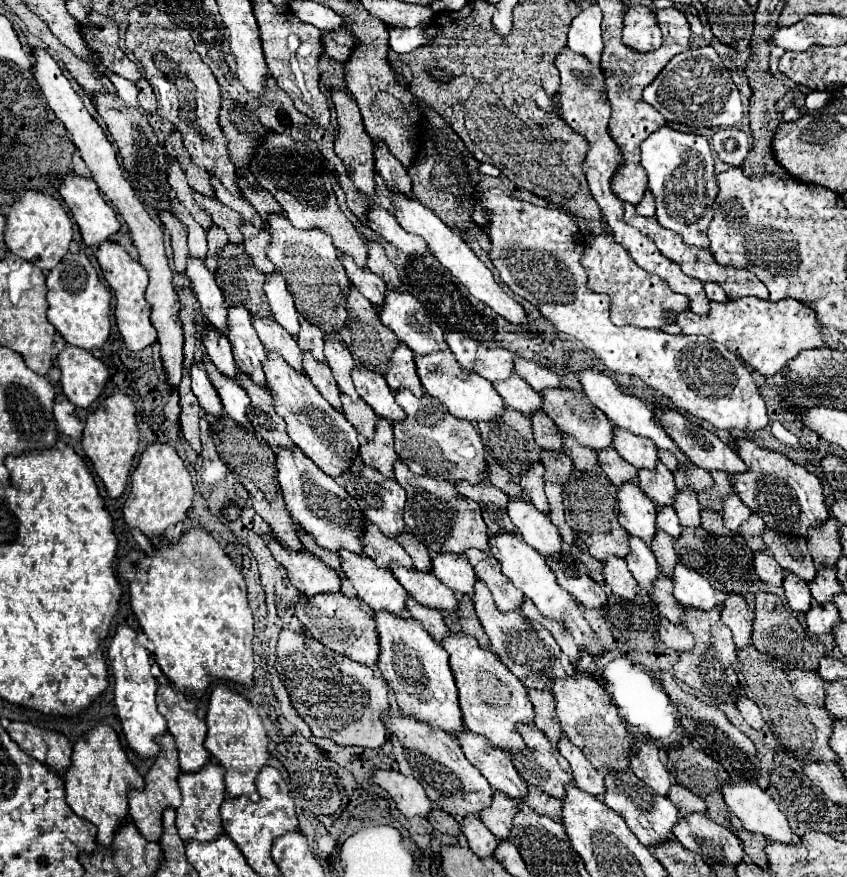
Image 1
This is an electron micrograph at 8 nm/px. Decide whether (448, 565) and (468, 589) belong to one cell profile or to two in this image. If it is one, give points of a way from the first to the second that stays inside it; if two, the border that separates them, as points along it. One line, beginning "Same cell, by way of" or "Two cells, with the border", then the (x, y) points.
Same cell, by way of (454, 578)

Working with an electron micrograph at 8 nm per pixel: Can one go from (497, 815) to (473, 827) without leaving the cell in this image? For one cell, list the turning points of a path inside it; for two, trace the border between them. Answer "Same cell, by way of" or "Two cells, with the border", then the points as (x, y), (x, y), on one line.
Two cells, with the border (480, 817), (482, 819), (482, 822), (484, 822), (484, 824), (490, 829), (490, 832), (492, 832), (492, 834), (496, 836), (496, 838), (499, 841)

